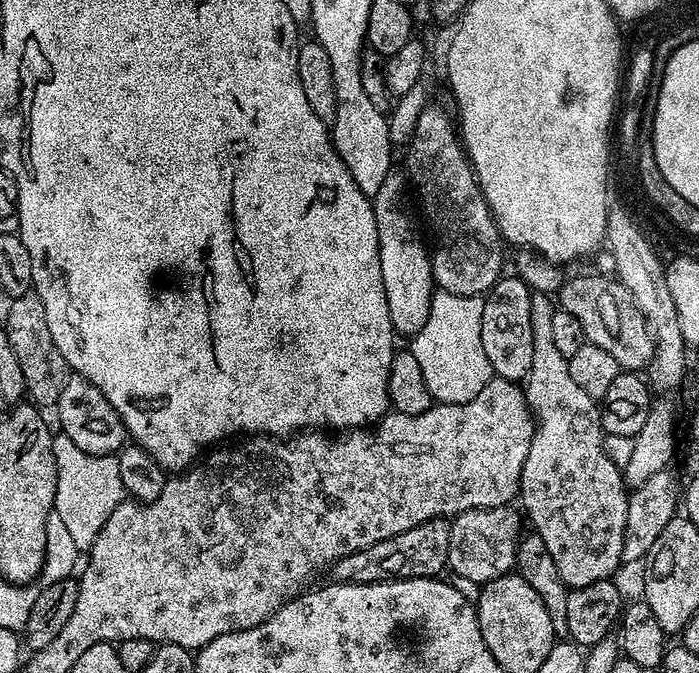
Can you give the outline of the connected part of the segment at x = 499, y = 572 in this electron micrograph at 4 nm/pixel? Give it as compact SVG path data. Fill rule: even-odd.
M515 507L475 508L459 513L447 529L450 534L448 568L475 586L489 584L494 578L509 575L516 568L516 551L520 545L522 516Z

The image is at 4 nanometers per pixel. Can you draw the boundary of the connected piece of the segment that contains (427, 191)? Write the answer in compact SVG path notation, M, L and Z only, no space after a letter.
M440 108L421 110L412 128L412 141L404 156L404 168L411 187L414 192L416 187L420 195L428 228L432 231L430 255L437 289L463 296L484 296L505 271L506 244L488 203L484 201L453 117L451 120Z

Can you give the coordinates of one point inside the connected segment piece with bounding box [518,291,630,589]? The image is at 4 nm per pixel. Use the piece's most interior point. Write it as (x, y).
(574, 494)

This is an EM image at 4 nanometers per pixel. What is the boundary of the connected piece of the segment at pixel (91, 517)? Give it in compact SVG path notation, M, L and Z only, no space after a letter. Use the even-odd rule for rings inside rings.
M63 434L53 435L52 449L58 466L58 490L54 512L66 522L77 548L91 549L102 526L106 526L106 518L114 514L114 510L126 496L119 473L119 462L115 455L86 454L86 450L78 450L78 446L74 446L74 442L70 442L70 438Z

